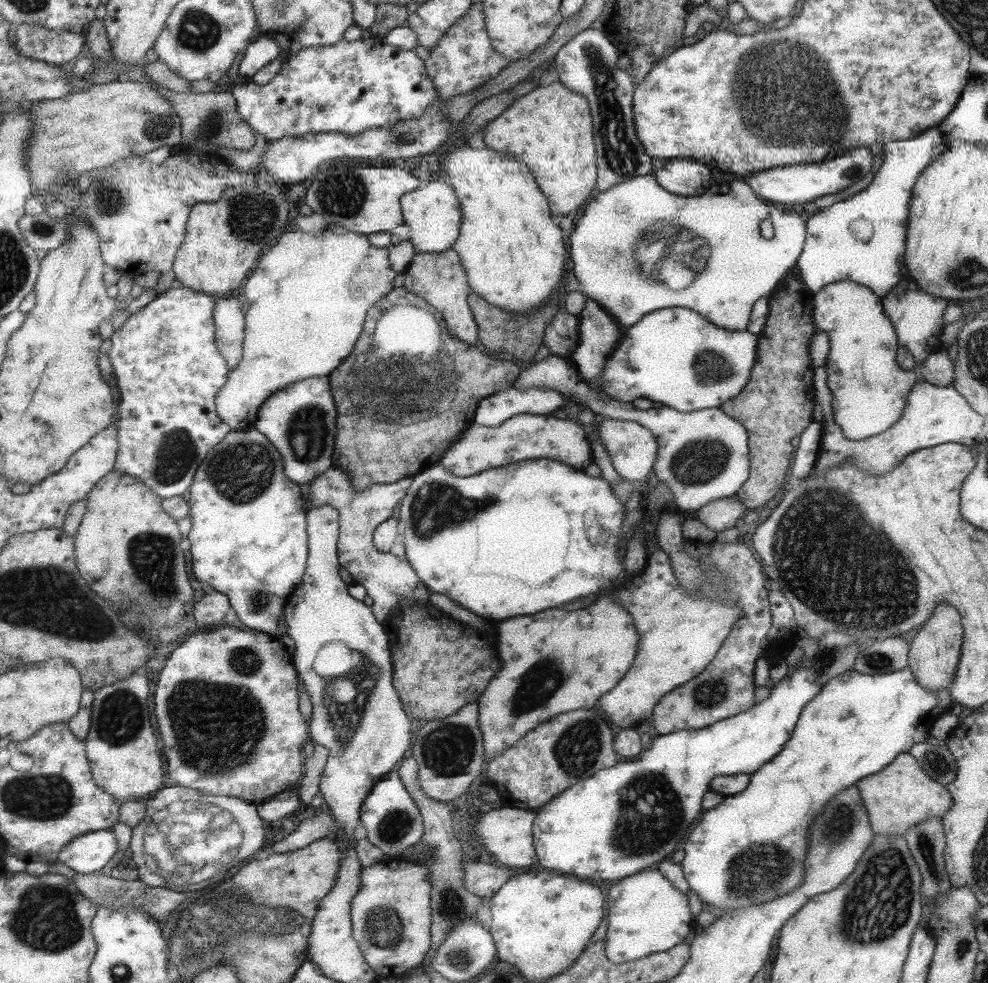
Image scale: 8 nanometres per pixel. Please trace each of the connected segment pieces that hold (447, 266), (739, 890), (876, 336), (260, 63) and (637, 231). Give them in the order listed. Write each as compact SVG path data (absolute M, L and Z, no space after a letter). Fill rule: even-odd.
M453 249L435 254L417 253L411 258L404 276L402 288L422 297L427 304L437 309L442 314L442 320L451 336L467 344L477 342L477 326L473 322L473 313L467 298L467 275Z
M908 667L902 668L902 670L897 672L873 676L855 672L851 668L829 679L819 689L818 694L805 707L802 707L802 712L799 715L798 724L794 728L794 733L782 751L775 755L774 759L769 761L769 763L760 767L758 771L750 774L750 784L748 784L747 788L744 788L739 794L723 798L723 801L718 806L707 810L701 816L701 822L699 824L695 824L693 832L689 834L689 838L687 838L685 846L683 846L685 852L679 852L682 861L678 865L681 867L684 878L688 882L689 890L694 892L695 896L703 904L713 906L713 908L719 908L719 910L747 908L754 904L770 902L779 898L782 894L790 894L790 892L796 890L802 884L802 880L804 880L803 872L805 869L803 868L803 860L805 860L805 852L807 852L807 830L805 828L811 824L811 820L817 816L817 812L823 812L824 808L826 808L825 805L837 795L837 792L854 786L855 783L866 778L866 776L875 775L877 772L883 770L883 768L894 763L895 756L901 755L901 753L908 753L908 750L914 747L915 744L924 742L926 737L929 736L932 723L941 715L947 713L951 705L953 705L953 700L951 700L950 692L947 688L940 688L940 690L936 690L935 692L921 688L913 672Z
M840 281L829 284L814 294L814 327L824 332L829 341L829 352L823 368L827 373L826 387L831 392L831 412L835 424L842 429L847 440L865 440L882 434L894 426L906 408L907 395L919 380L917 371L901 370L895 362L898 347L894 326L882 311L882 301L862 285Z
M263 35L258 36L249 46L245 47L245 54L238 65L239 80L253 76L257 70L269 64L280 56L280 48Z
M646 174L626 180L624 183L616 184L614 187L600 192L595 198L587 201L587 204L579 213L578 219L574 222L573 232L568 235L568 243L570 244L569 256L571 256L571 262L573 263L573 275L579 282L580 289L578 291L583 293L587 299L596 302L621 329L629 328L633 324L638 323L639 318L643 314L647 314L647 312L653 312L653 310L659 310L659 308L679 306L679 308L691 308L693 312L699 312L699 316L703 316L705 320L713 325L717 325L719 328L737 332L746 330L750 323L750 310L754 306L754 302L757 299L763 299L774 291L782 281L782 275L787 274L788 269L797 263L795 260L798 261L798 257L802 253L802 247L805 246L806 223L805 220L801 220L795 214L783 212L783 208L775 208L775 204L771 204L771 200L763 200L748 184L741 182L741 180L729 180L727 186L729 186L727 194L709 194L709 192L705 192L703 196L683 198L683 196L669 194L658 184L657 178L653 178L653 174ZM764 220L768 220L772 224L773 236L768 239L763 237L760 232L757 232L758 224ZM673 254L679 254L679 258L681 258L681 262L685 266L677 264L677 260L671 260Z

